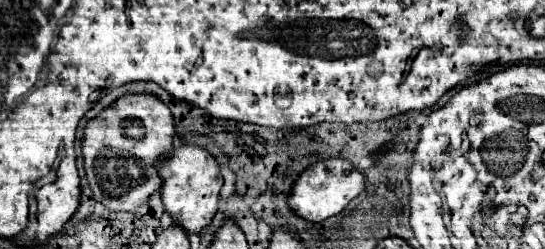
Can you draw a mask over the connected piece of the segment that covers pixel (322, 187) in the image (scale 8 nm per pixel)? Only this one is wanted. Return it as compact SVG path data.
M324 159L306 167L288 193L288 207L310 223L320 223L338 215L364 189L364 175L344 159Z

